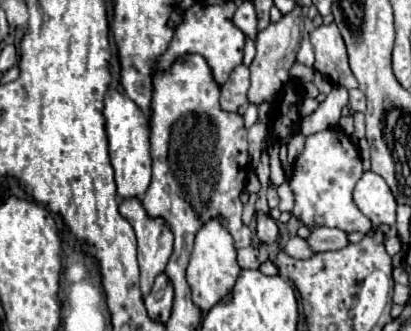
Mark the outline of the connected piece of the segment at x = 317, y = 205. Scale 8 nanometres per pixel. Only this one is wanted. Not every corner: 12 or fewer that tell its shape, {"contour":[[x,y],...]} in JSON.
{"contour":[[339,129],[305,137],[289,187],[307,227],[367,233],[351,193],[357,147]]}

